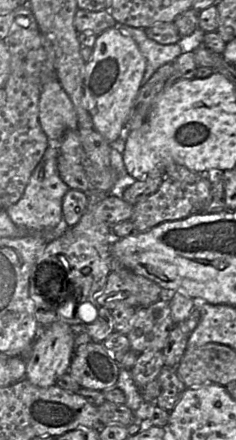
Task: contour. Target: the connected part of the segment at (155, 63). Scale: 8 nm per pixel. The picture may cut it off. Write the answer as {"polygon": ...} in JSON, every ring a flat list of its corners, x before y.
{"polygon":[[117,23,115,27,121,33,134,39,145,58,145,73,141,81,141,86,152,77,158,68,166,63,175,61,183,53,183,48,177,43,162,45,150,39,146,35,145,29,121,23]]}

